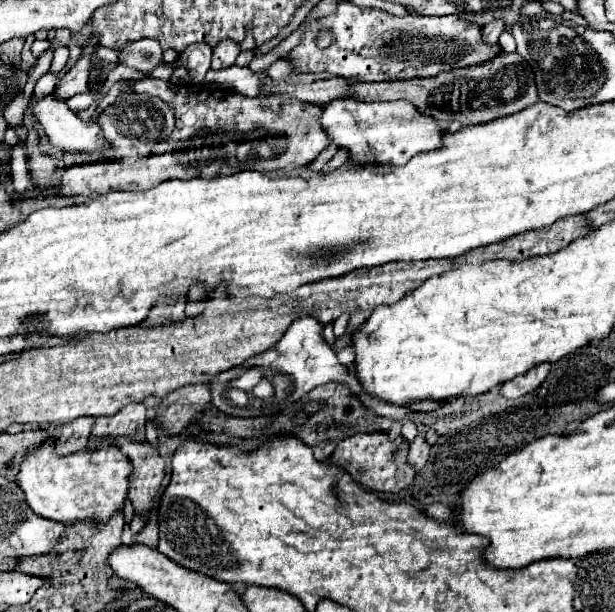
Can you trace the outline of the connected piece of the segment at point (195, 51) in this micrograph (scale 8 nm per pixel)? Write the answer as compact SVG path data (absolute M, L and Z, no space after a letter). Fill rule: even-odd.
M194 43L178 59L180 67L188 67L190 81L201 83L211 68L212 47L206 43Z

